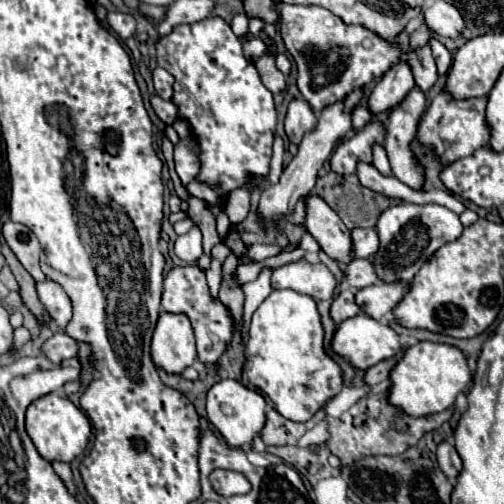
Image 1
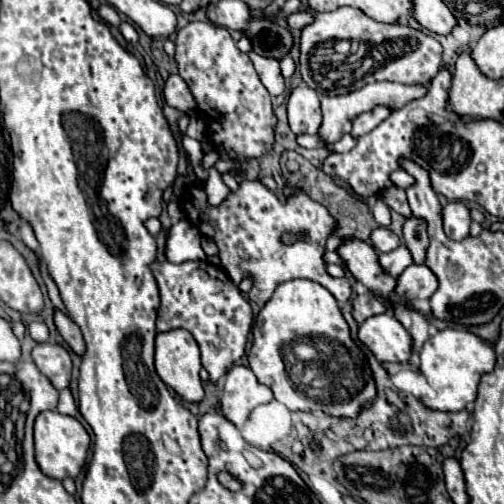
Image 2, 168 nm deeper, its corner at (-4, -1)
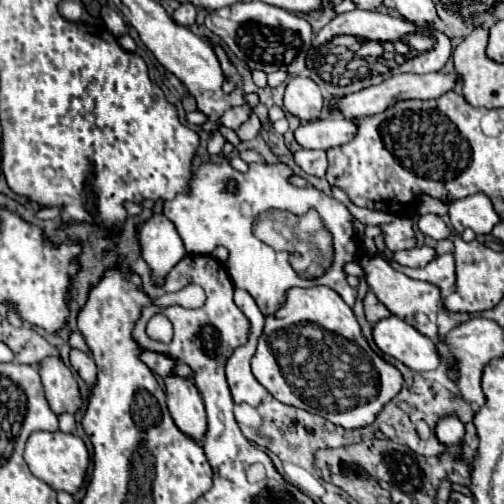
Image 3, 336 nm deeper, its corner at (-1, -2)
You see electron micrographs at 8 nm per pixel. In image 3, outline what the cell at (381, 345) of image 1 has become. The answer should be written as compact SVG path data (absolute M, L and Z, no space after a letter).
M390 316L374 324L374 342L384 354L400 360L416 372L436 370L442 364L436 342L398 316Z

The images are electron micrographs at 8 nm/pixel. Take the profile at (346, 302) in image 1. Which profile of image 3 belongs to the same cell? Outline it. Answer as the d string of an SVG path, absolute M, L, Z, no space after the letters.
M368 292L368 294L366 294L366 298L364 298L364 312L366 312L368 322L372 322L372 324L376 324L378 320L390 316L388 308L376 298L374 292Z

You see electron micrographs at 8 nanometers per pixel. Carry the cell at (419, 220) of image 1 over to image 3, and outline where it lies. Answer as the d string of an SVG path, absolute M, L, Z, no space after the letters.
M472 194L468 198L456 200L450 204L450 224L462 234L466 228L472 228L476 234L490 234L496 224L502 222L500 214L494 210L492 200L486 194Z

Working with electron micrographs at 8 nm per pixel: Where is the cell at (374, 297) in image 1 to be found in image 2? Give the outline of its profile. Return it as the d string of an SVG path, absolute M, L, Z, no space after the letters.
M409 265L409 269L405 269L401 277L397 277L393 293L401 301L418 302L418 309L429 314L429 297L433 295L435 289L437 289L437 279L425 265Z

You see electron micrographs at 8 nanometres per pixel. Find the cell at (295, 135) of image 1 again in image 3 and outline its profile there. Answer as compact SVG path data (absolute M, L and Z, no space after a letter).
M308 76L290 78L284 92L284 108L302 122L316 120L322 110L322 92L318 84Z

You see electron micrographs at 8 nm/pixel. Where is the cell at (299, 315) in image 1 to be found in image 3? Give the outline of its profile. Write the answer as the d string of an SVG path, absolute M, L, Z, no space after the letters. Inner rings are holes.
M328 286L292 288L288 290L286 298L288 300L278 310L278 314L272 314L266 318L264 334L260 336L256 354L252 358L254 376L282 404L324 416L326 420L342 428L370 426L376 420L378 412L384 408L384 404L388 404L400 392L404 384L402 372L394 364L380 358L370 348L370 344L362 336L362 330L354 312L338 292L330 290ZM284 336L300 336L302 342L294 346L284 346Z

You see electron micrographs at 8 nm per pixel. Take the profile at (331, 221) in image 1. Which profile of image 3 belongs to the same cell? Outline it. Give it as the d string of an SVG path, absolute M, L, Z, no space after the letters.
M380 256L376 258L362 258L360 266L366 270L366 282L370 284L370 290L376 294L376 298L398 318L402 318L404 322L408 322L410 326L414 326L418 332L426 334L428 338L438 338L438 324L436 324L436 316L442 304L442 294L440 288L430 284L430 282L422 282L422 280L414 280L398 270L394 270L388 262L384 262Z

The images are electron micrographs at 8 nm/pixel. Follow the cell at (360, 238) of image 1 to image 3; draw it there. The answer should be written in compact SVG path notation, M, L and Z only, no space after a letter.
M396 216L390 224L384 226L384 238L386 238L388 250L392 250L392 252L414 248L416 246L416 234L414 234L412 220Z

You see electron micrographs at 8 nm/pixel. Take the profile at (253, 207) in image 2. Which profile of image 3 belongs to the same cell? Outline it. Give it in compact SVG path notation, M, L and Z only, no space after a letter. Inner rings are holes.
M202 162L190 182L190 192L178 194L174 200L164 202L164 216L174 224L188 254L210 254L216 246L228 248L230 258L226 262L226 270L228 270L234 286L248 290L252 294L252 298L256 300L258 308L262 310L262 314L272 316L286 302L286 292L290 288L294 288L294 286L312 288L314 282L302 282L302 278L298 274L294 274L294 270L288 262L290 256L286 252L276 252L268 244L258 242L254 238L254 234L252 234L254 216L258 216L260 212L266 212L270 208L288 210L292 214L306 214L306 210L310 210L314 206L334 236L334 252L336 252L334 266L330 266L330 270L322 278L318 278L318 282L324 286L330 286L332 290L338 290L338 294L344 298L344 302L353 308L356 301L356 290L350 288L346 282L344 264L348 260L360 260L364 256L362 244L352 228L354 216L350 214L348 206L344 206L336 198L324 194L322 190L314 188L312 184L308 184L304 188L294 186L290 182L292 174L294 174L292 168L282 162L276 162L276 164L248 162L246 172L238 172L238 170L230 168L230 164L226 164L226 162ZM230 178L234 178L238 182L236 192L224 190L224 182Z

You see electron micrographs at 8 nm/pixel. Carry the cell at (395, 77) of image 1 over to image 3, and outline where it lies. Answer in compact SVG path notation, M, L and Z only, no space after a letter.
M324 118L316 122L302 122L294 130L294 140L306 150L328 150L334 146L342 146L354 138L356 126L346 118Z

